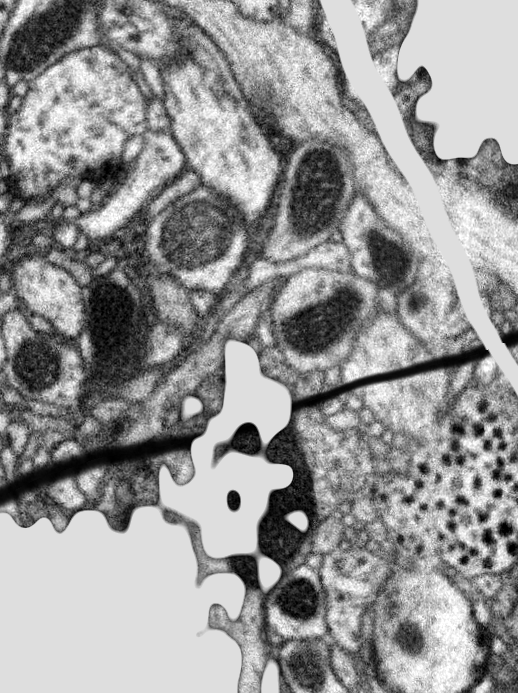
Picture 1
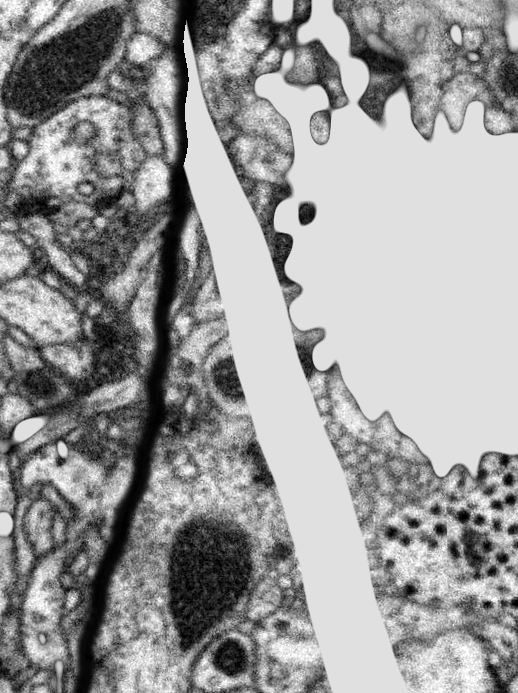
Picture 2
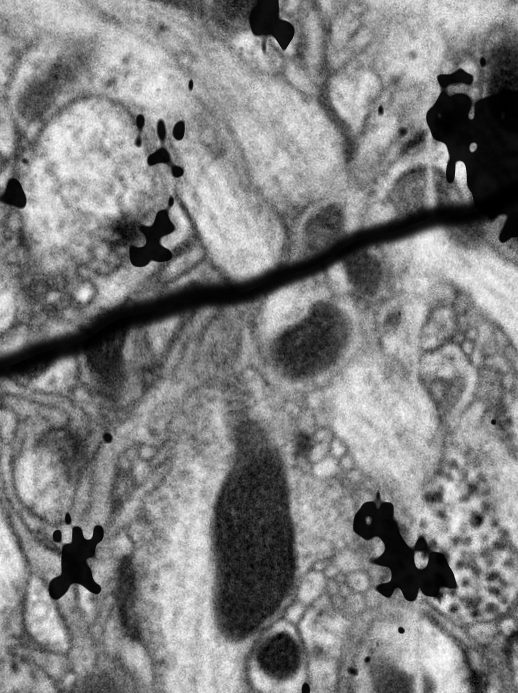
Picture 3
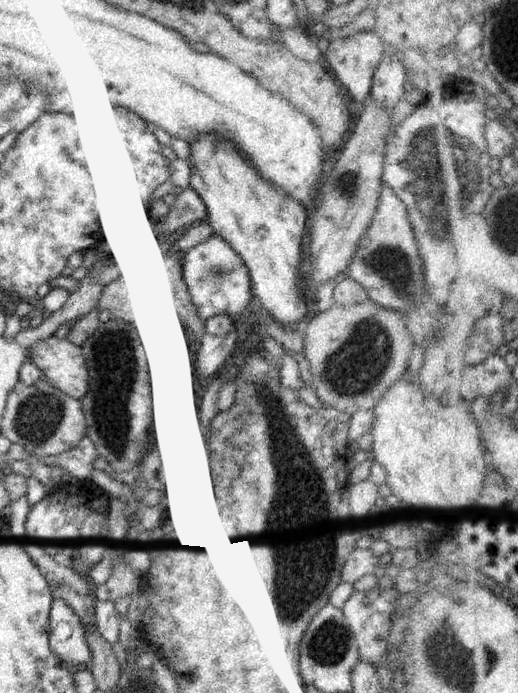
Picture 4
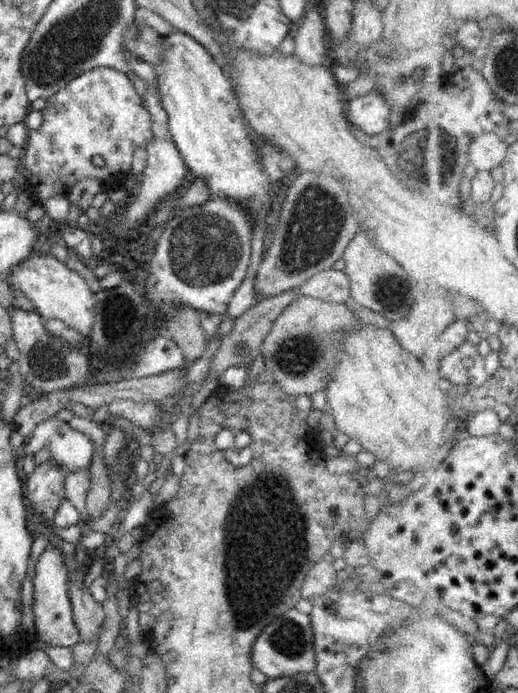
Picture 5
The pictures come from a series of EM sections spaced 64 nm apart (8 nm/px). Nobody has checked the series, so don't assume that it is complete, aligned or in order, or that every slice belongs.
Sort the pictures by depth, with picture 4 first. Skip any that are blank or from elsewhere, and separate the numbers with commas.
4, 3, 1, 5, 2

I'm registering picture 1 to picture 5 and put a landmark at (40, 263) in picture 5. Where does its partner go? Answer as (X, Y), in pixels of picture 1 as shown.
(23, 256)

